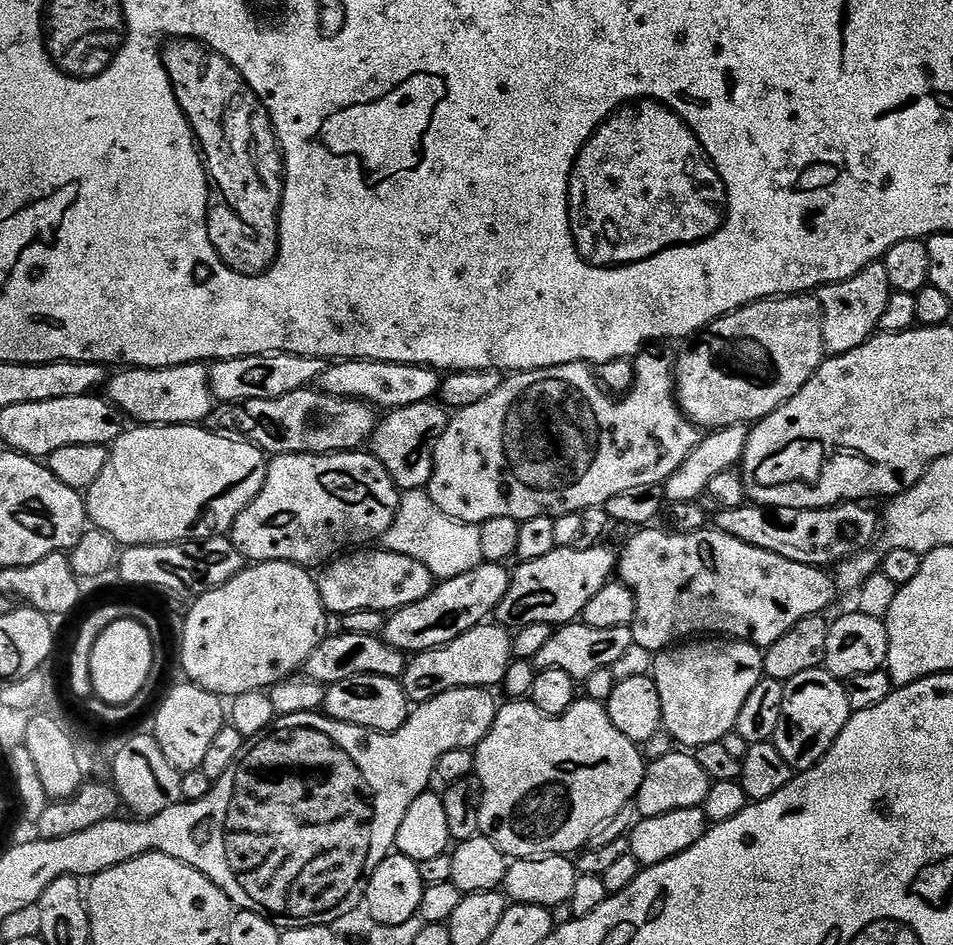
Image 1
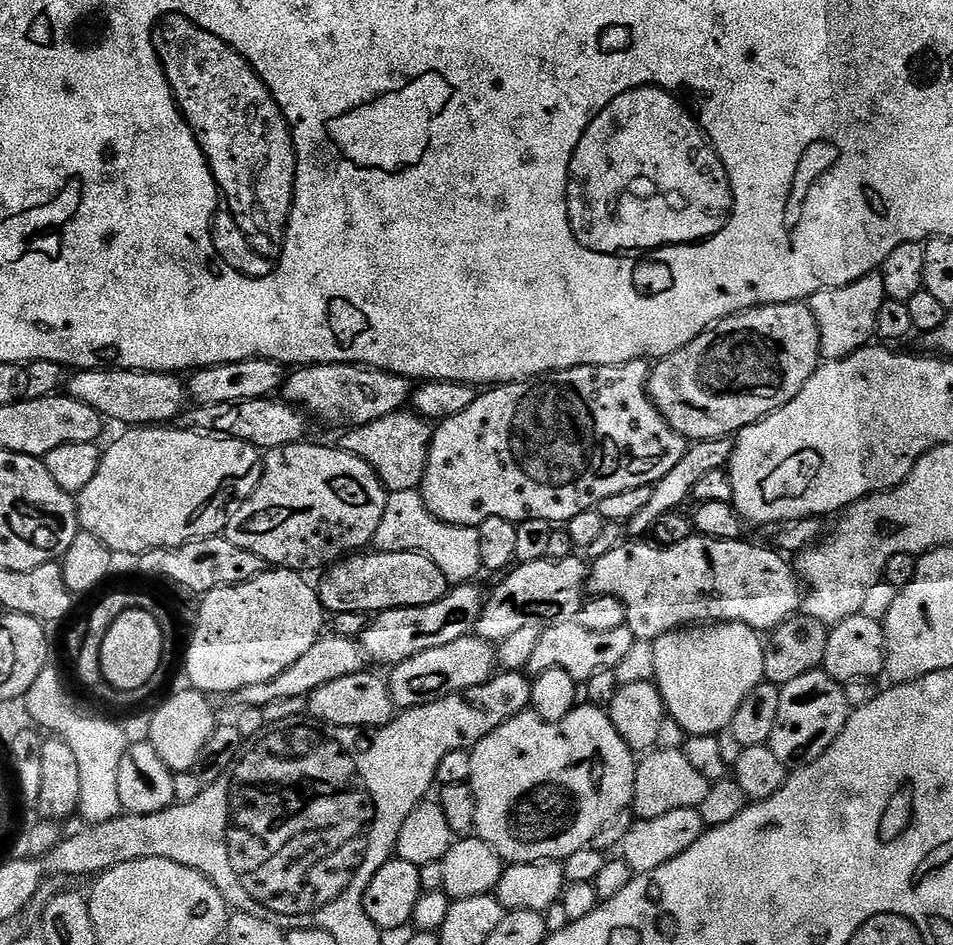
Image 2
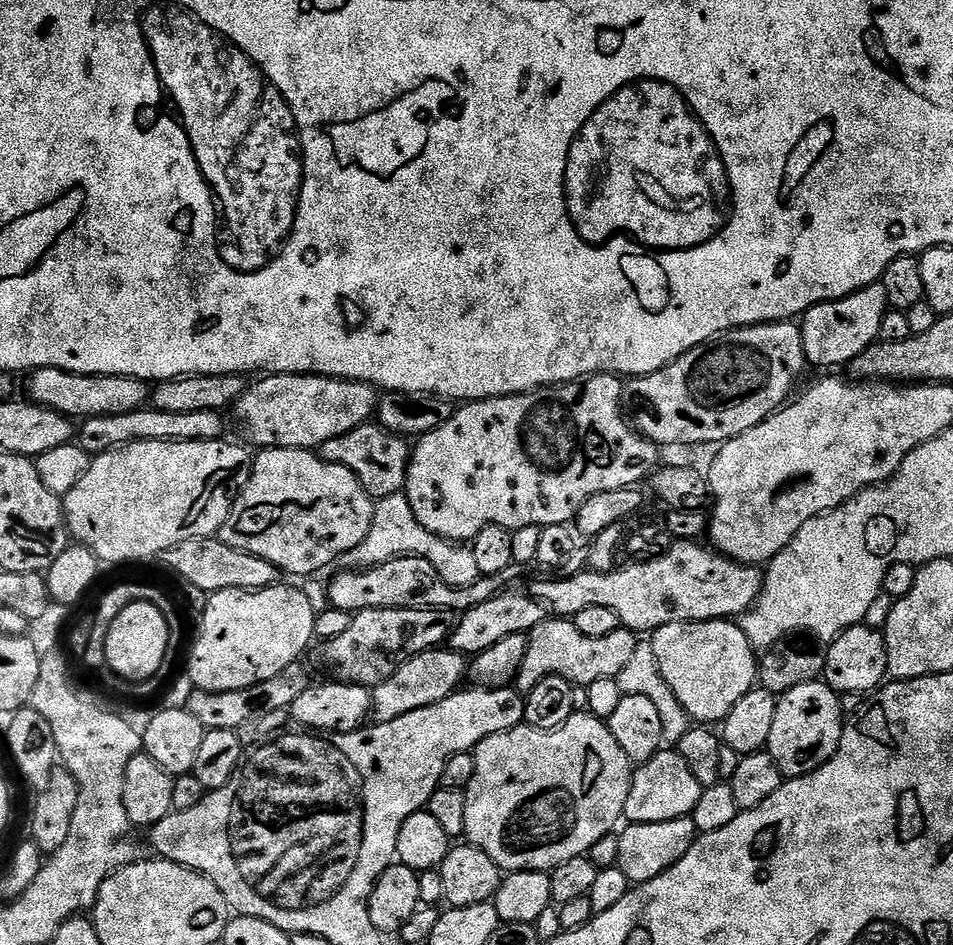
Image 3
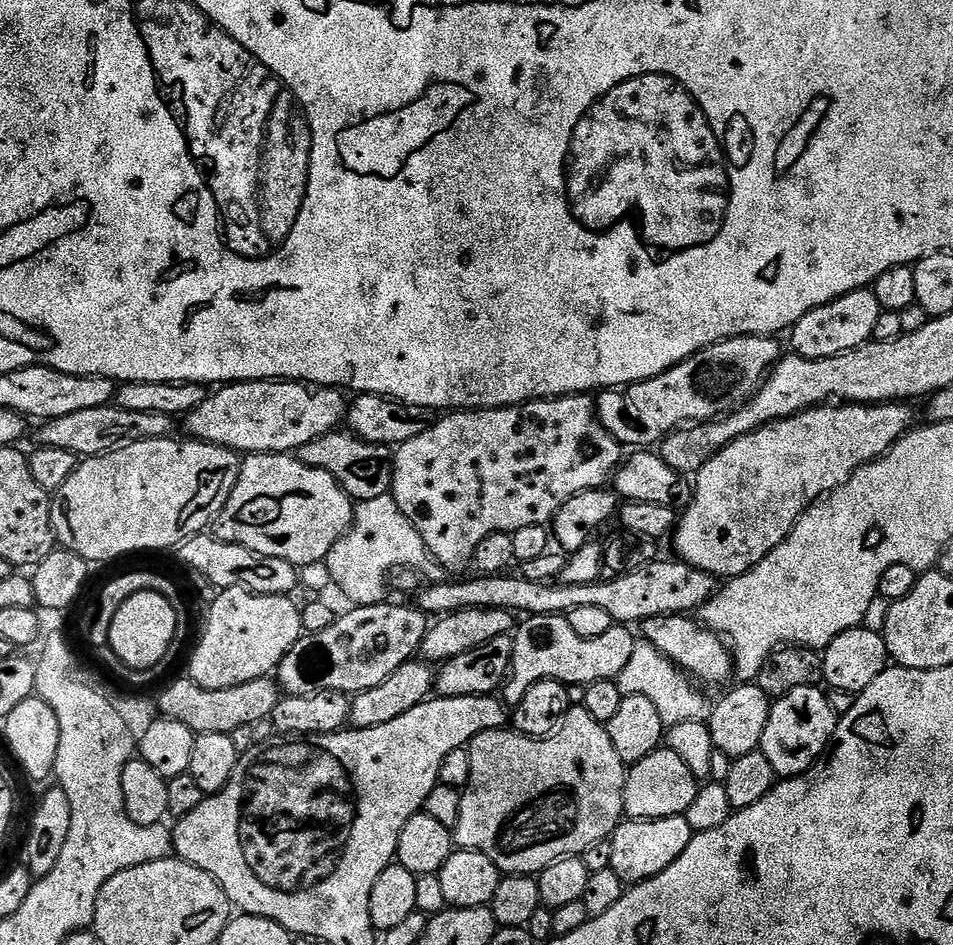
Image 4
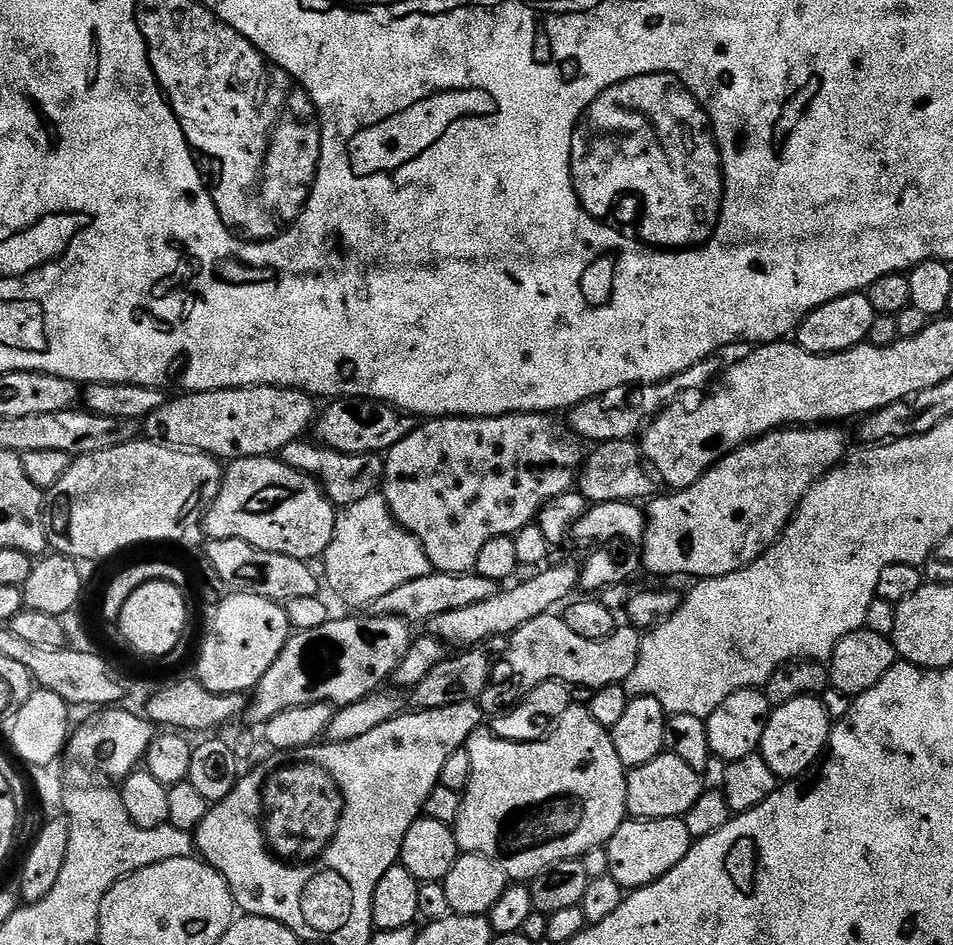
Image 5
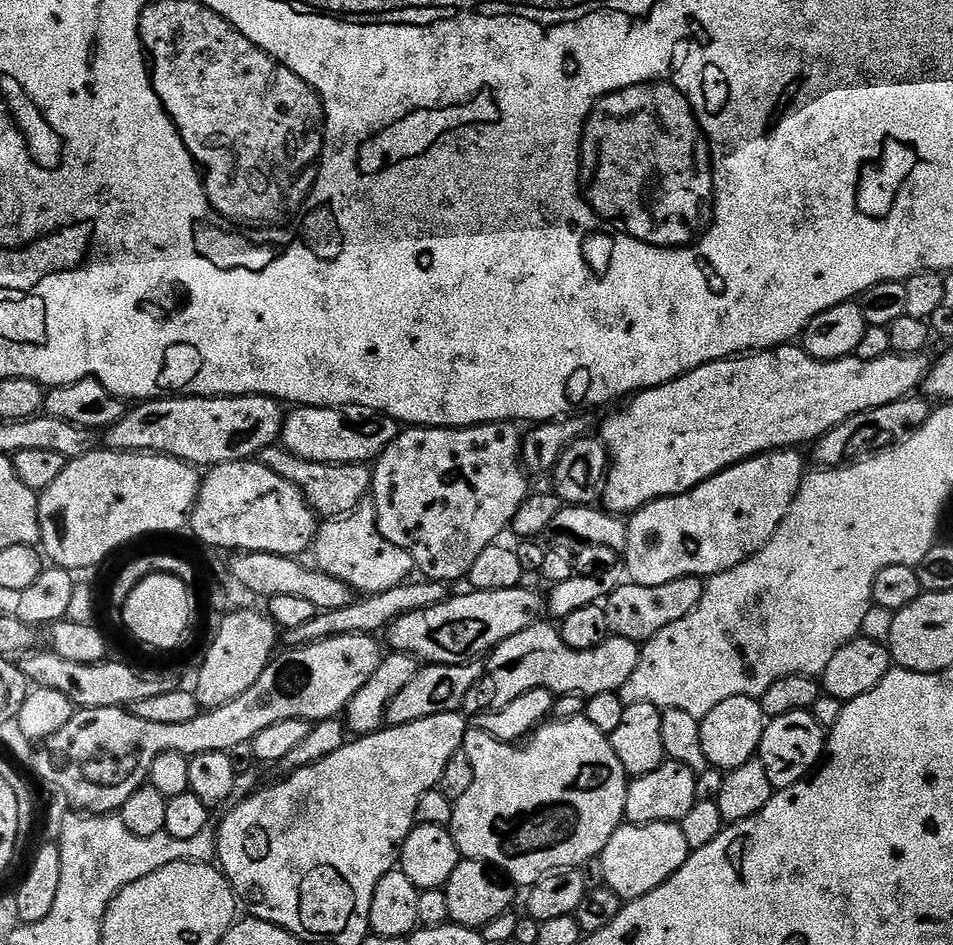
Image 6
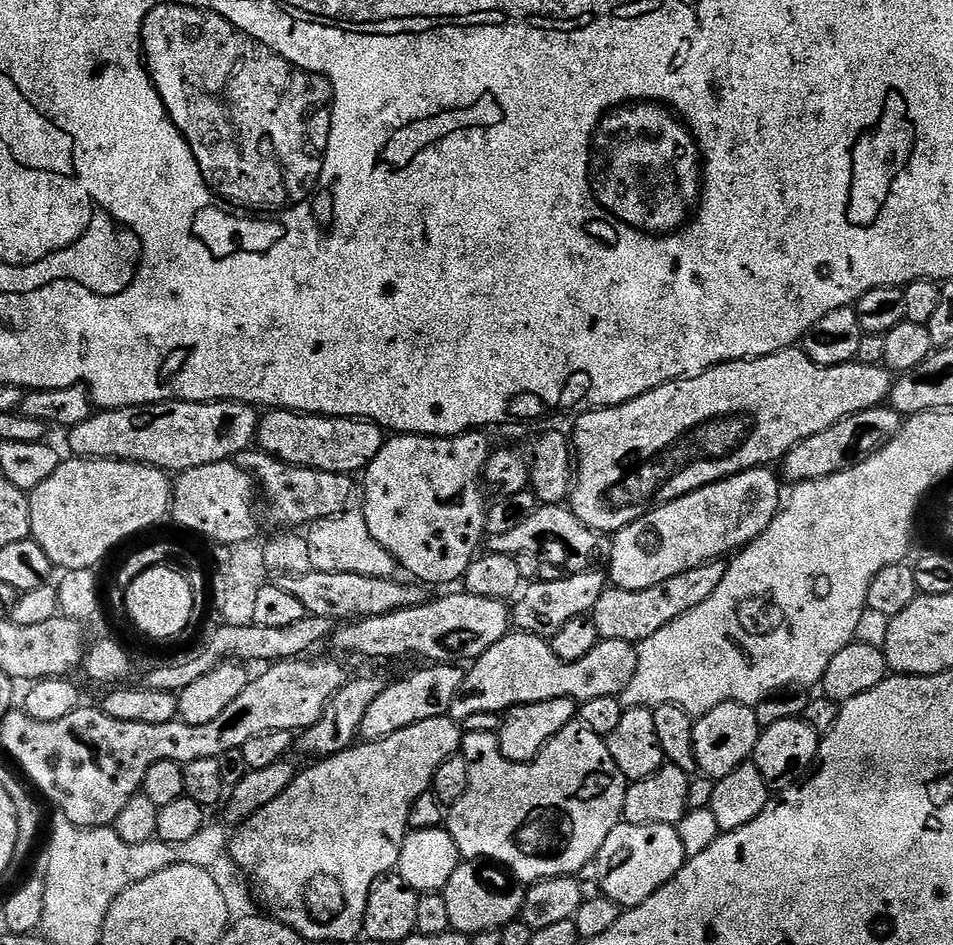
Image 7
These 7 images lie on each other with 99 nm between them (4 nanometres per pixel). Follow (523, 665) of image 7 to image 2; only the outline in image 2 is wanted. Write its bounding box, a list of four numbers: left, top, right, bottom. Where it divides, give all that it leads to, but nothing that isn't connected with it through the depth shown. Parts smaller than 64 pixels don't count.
[527,622,636,681]

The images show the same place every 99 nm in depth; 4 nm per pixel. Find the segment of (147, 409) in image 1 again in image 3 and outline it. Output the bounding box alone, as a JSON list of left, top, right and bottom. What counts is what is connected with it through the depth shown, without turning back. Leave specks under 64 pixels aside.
[28,368,150,418]

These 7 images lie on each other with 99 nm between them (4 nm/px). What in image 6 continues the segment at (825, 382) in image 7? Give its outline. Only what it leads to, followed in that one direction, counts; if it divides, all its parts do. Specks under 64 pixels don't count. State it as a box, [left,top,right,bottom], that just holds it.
[599,346,930,514]

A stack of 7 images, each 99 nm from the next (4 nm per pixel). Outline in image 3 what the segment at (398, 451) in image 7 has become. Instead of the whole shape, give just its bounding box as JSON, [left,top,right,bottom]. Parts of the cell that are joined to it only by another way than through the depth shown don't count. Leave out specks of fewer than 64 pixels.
[403,372,661,542]

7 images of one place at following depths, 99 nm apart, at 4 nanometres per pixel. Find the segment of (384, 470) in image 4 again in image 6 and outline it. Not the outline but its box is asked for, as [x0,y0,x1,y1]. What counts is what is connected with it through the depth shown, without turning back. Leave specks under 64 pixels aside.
[259,446,372,518]

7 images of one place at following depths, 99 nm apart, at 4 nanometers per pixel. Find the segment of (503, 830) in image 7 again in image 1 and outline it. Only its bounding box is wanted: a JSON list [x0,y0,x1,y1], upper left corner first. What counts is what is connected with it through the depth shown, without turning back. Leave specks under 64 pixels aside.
[474,698,646,860]

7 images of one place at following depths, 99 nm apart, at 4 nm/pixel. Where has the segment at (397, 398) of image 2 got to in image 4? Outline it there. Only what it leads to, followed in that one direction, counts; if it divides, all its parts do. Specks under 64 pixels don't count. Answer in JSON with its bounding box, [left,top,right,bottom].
[182,380,346,454]

